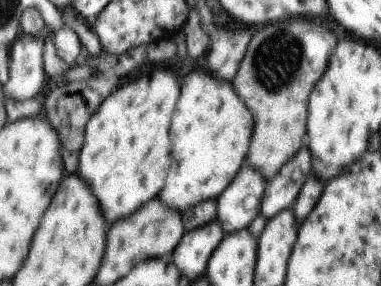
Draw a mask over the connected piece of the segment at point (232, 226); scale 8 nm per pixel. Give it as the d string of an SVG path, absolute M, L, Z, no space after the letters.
M250 165L243 167L231 187L217 200L218 222L222 224L225 236L246 230L260 215L267 184L260 170L254 170Z

